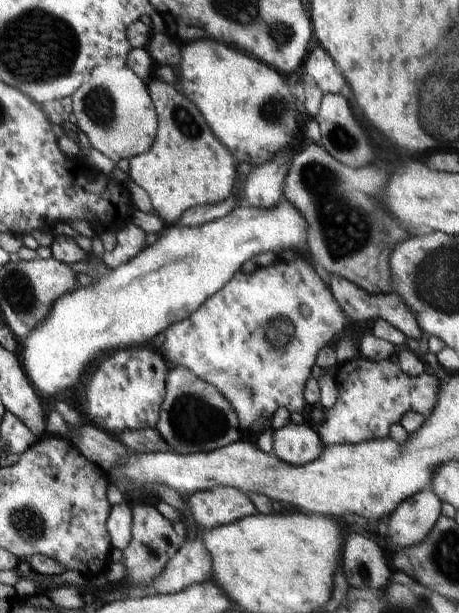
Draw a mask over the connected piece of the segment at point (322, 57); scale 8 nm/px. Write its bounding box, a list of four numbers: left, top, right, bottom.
[303,46,345,94]

